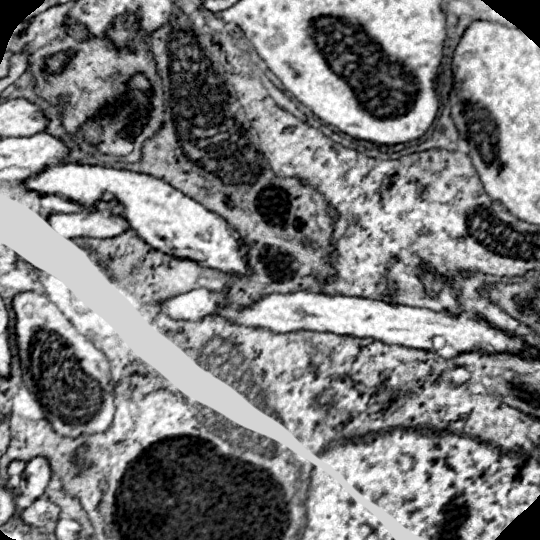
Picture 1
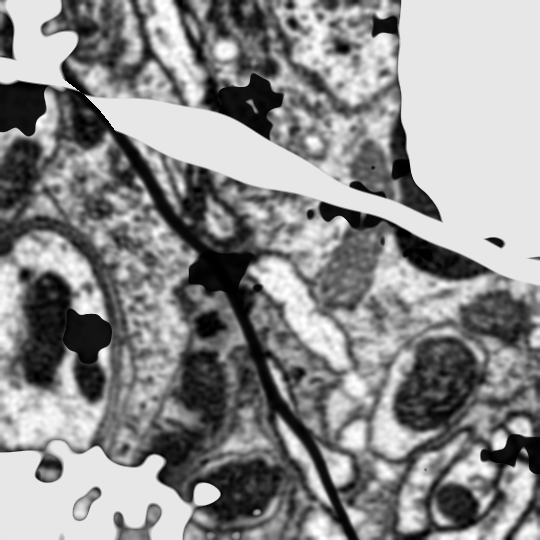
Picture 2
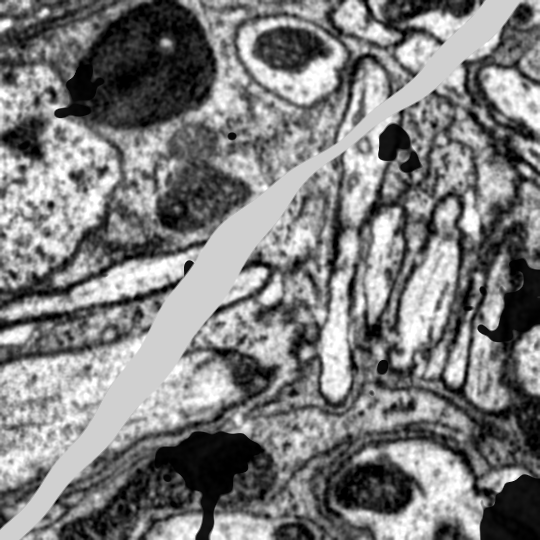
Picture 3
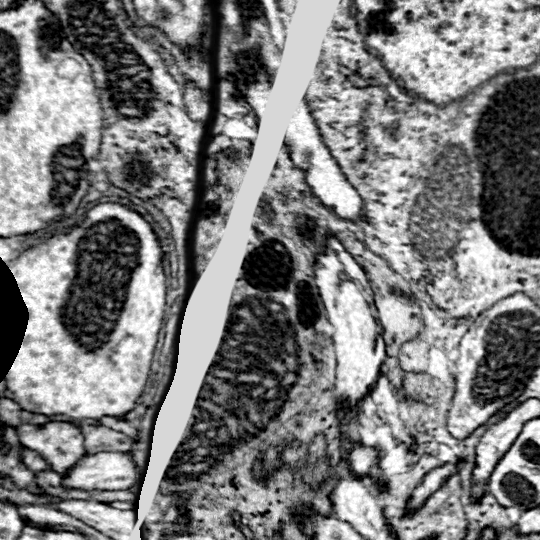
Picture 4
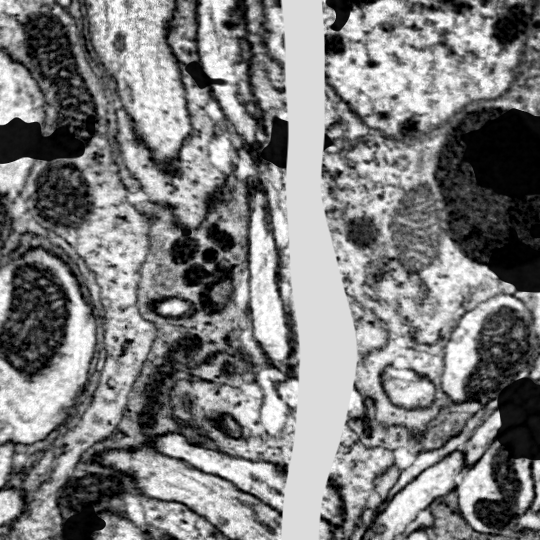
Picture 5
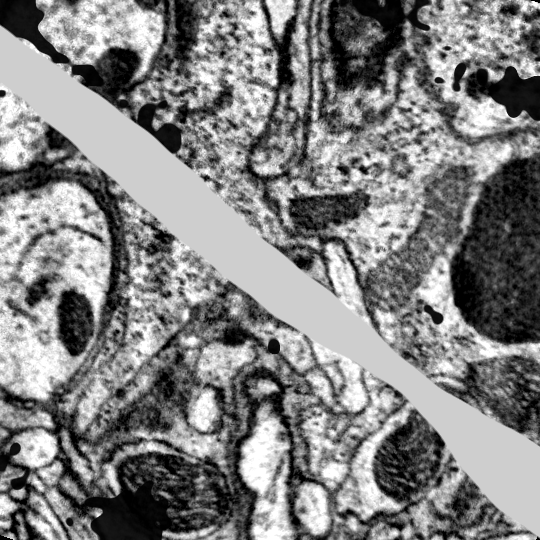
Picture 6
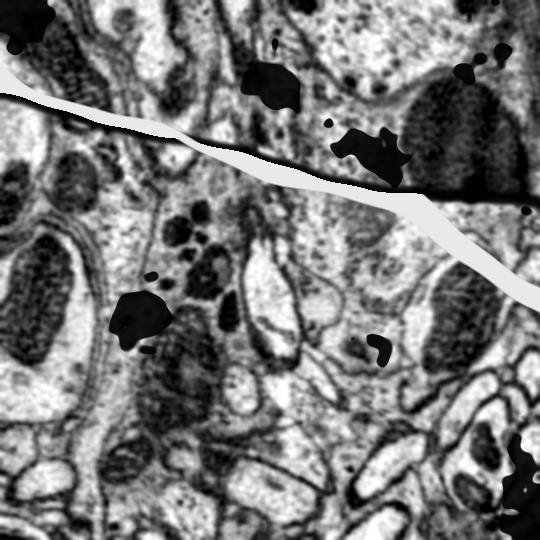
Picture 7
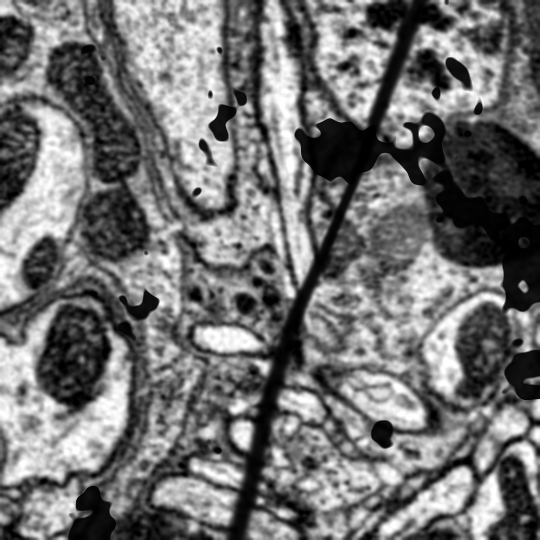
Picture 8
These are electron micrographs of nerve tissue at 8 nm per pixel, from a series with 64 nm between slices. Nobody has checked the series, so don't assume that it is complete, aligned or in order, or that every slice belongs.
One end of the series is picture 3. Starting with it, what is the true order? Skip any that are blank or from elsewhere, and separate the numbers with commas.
3, 8, 5, 7, 4, 1, 2, 6

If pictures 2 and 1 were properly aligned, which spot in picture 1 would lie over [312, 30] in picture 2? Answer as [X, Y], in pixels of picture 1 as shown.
[409, 478]

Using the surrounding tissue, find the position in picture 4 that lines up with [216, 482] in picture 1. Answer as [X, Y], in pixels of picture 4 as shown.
[514, 167]

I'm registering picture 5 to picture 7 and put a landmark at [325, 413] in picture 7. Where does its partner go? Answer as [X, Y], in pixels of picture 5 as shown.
[360, 455]

